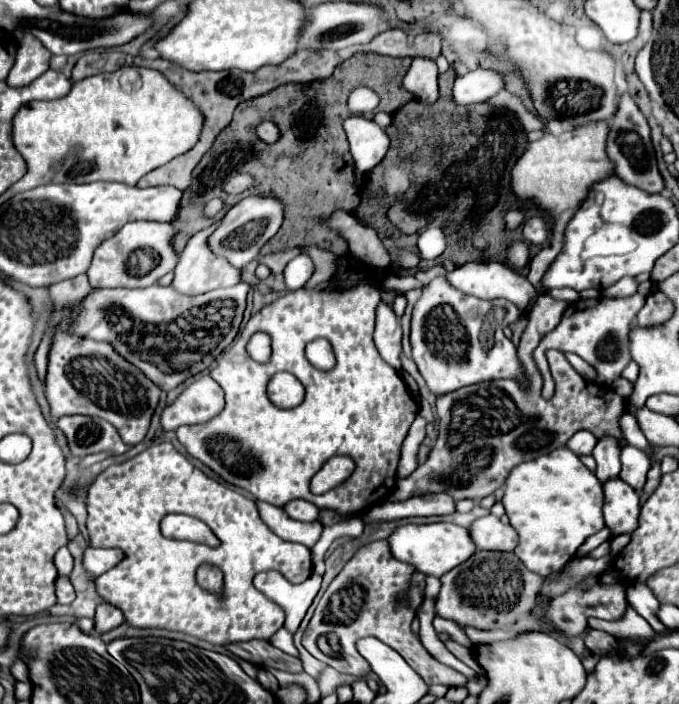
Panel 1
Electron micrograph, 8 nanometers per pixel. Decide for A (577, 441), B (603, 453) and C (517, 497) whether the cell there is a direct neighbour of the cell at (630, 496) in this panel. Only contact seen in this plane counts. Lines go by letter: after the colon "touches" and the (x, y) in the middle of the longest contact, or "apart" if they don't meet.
A: apart
B: touches (610, 478)
C: touches (602, 507)

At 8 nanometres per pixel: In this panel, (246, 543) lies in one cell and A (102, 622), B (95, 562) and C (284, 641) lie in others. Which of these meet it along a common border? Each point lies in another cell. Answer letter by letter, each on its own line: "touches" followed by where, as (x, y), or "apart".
A: touches (115, 606)
B: touches (109, 547)
C: touches (275, 632)

